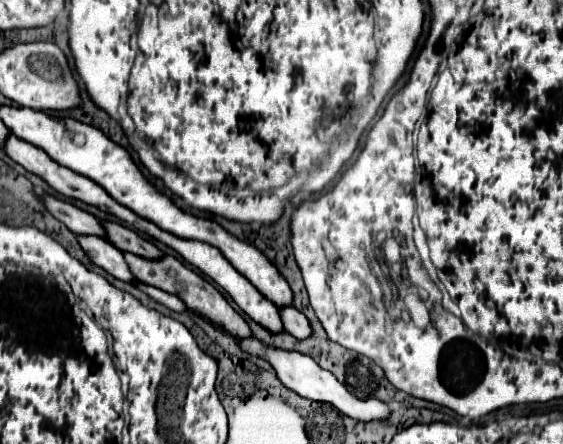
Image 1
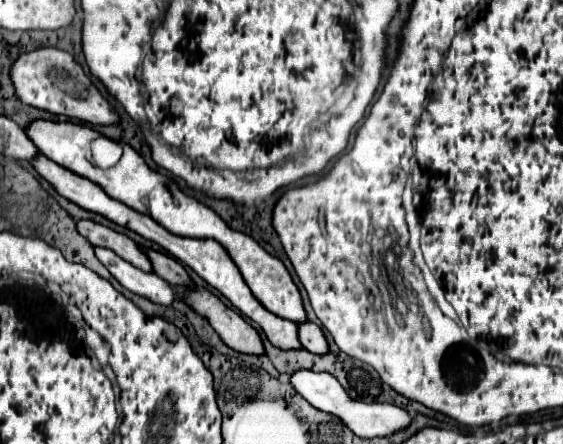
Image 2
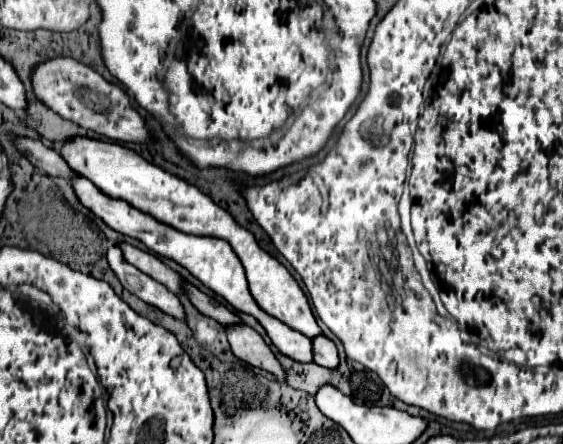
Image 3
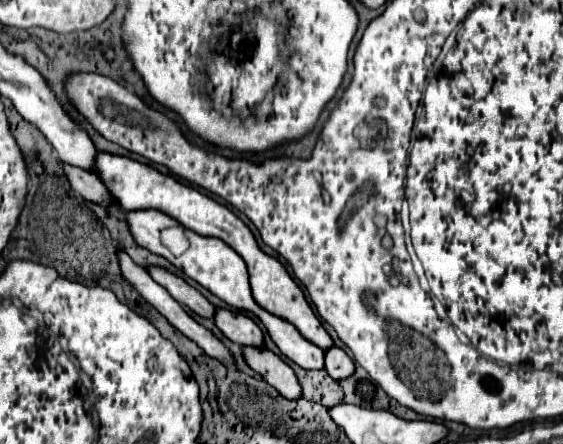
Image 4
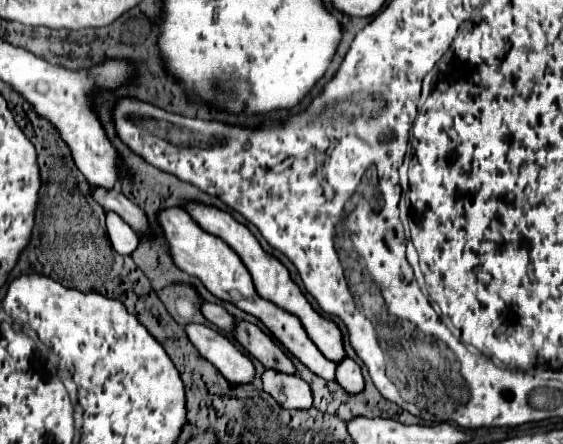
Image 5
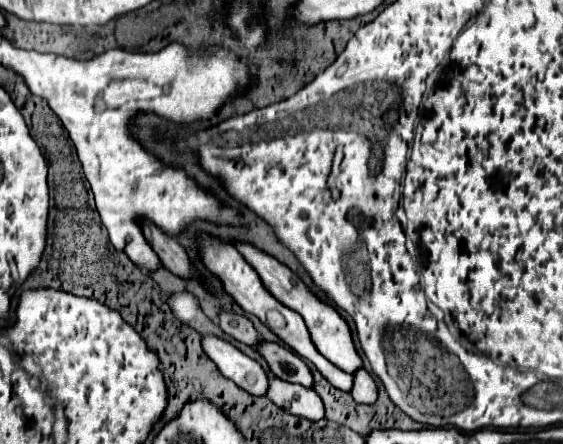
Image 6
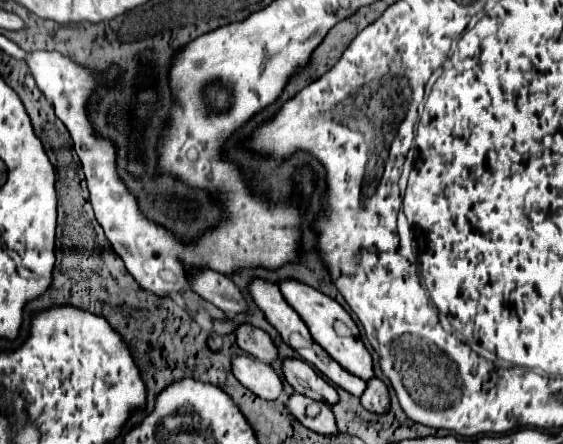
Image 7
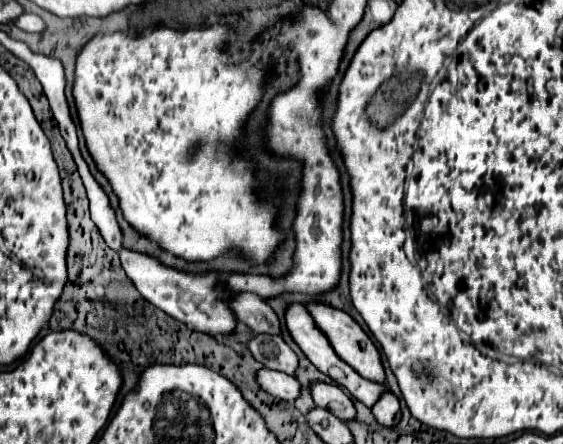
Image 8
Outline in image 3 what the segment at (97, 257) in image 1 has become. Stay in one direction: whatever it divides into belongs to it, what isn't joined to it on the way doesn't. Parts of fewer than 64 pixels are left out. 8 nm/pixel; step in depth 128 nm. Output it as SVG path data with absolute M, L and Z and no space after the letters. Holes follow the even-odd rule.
M118 246L108 248L106 260L108 260L112 272L116 274L116 278L120 280L120 284L128 292L132 292L134 296L138 296L146 304L156 306L156 308L160 308L162 312L166 312L174 318L184 318L184 308L182 308L178 296L168 292L164 284L156 282L154 278L146 276L144 272L140 272L132 264L128 264L122 256L122 250L118 250Z

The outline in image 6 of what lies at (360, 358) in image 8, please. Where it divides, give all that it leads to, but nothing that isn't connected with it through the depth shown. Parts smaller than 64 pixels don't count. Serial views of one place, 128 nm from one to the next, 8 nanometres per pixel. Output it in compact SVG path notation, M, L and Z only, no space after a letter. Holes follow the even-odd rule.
M234 242L234 246L236 246L236 250L244 256L244 260L258 272L258 276L260 276L264 288L266 288L278 302L282 302L284 306L296 310L296 312L304 318L304 322L306 322L306 326L308 326L308 332L310 332L310 336L312 336L312 342L314 342L314 346L318 348L318 352L320 352L324 358L328 358L328 360L330 360L332 364L336 364L340 370L350 372L350 374L362 366L362 360L360 360L360 356L356 354L356 348L354 348L354 342L352 342L352 334L350 334L350 328L348 328L346 320L344 320L332 306L320 302L320 300L304 286L304 282L302 282L286 264L278 262L274 256L270 256L270 254L266 254L266 252L262 252L262 250L258 250L258 248L252 246L250 242Z

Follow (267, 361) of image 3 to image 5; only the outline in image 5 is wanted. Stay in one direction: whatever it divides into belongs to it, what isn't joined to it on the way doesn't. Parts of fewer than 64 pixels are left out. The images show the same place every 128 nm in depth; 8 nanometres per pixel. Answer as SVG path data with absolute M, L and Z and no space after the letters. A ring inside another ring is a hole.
M264 370L262 388L272 394L282 408L300 410L312 406L310 386L298 374L278 374L278 370Z

